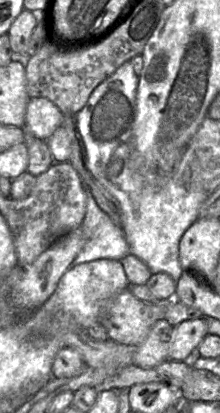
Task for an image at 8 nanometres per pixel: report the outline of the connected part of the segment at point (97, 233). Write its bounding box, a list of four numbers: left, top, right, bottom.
[72,191,130,266]

